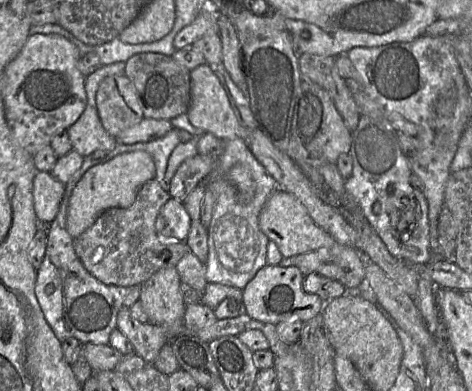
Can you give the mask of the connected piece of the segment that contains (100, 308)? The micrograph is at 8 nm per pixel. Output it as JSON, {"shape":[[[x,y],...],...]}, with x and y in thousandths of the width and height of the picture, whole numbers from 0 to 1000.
{"shape":[[[131,506],[119,558],[100,581],[93,662],[76,691],[74,757],[127,875],[157,862],[172,880],[229,880],[235,849],[248,839],[248,803],[275,734],[225,729],[193,703],[159,647],[155,609],[140,588],[146,506]]]}

